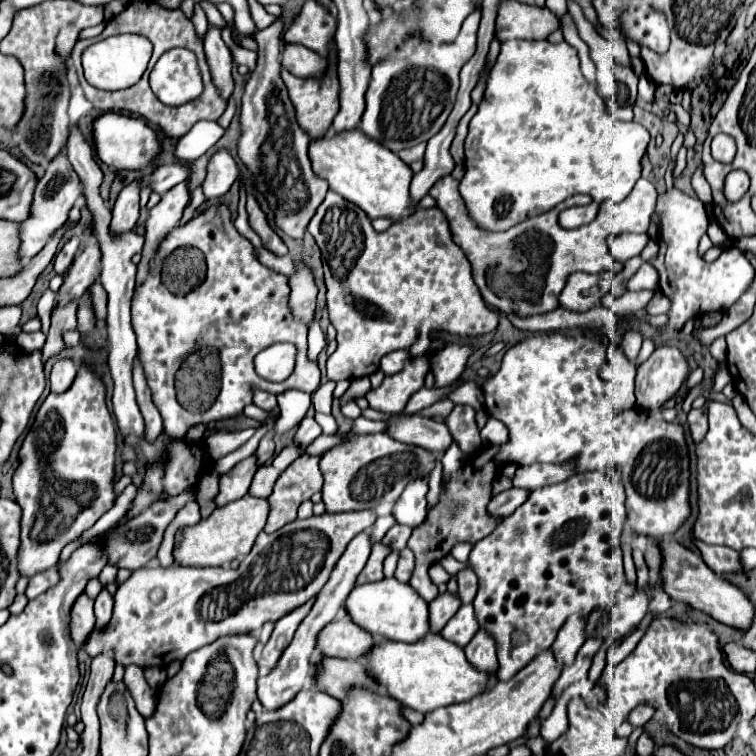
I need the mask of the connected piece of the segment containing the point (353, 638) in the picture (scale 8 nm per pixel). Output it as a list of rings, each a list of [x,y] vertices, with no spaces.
[[[338,617],[318,633],[314,651],[320,651],[326,657],[362,659],[372,645],[374,639],[370,633],[364,633],[364,629],[350,621],[350,617]]]

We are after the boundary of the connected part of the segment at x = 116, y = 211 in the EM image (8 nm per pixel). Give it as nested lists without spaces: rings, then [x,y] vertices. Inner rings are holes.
[[[136,179],[136,181],[128,183],[120,191],[120,195],[116,199],[116,205],[112,208],[112,219],[110,223],[110,233],[112,235],[126,233],[126,231],[132,231],[136,227],[136,221],[140,217],[140,213],[138,213],[140,181],[142,179]]]

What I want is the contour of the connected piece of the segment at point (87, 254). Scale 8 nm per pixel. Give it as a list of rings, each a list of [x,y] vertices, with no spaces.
[[[90,245],[78,255],[68,269],[62,287],[56,293],[54,305],[66,305],[74,299],[80,299],[86,289],[94,283],[94,279],[100,277],[100,247]]]

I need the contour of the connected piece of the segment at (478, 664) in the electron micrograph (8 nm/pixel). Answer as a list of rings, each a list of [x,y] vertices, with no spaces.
[[[482,629],[476,633],[476,637],[464,647],[466,659],[474,669],[480,669],[482,673],[494,673],[498,669],[496,661],[496,645],[488,633],[482,633]]]

